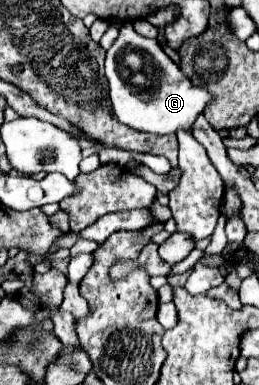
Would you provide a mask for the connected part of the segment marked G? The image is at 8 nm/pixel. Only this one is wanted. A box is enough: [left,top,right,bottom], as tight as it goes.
[105,24,213,134]

